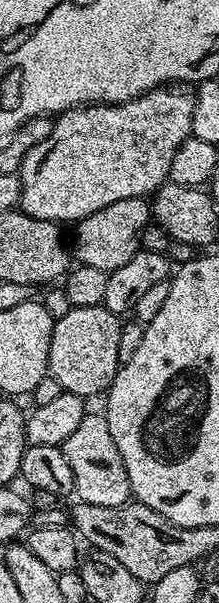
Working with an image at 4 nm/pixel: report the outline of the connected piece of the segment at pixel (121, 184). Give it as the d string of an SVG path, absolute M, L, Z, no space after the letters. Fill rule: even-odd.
M170 83L125 103L97 103L59 112L50 129L50 137L38 141L22 161L18 172L19 210L42 221L75 225L90 217L90 213L114 205L114 201L151 196L162 184L169 182L170 161L174 161L178 145L192 134L195 100L196 92L189 84Z

